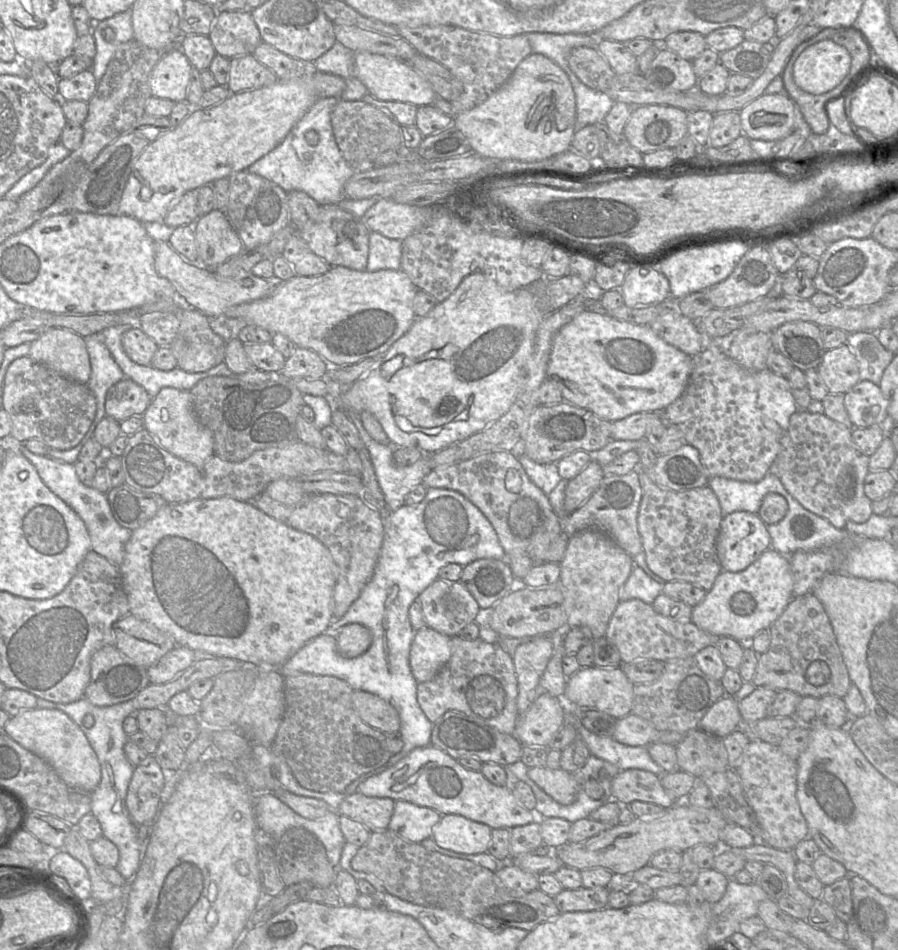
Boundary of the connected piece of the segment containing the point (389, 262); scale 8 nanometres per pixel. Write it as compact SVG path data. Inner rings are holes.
M371 232L369 237L369 255L366 270L401 269L403 241L390 239L377 232Z

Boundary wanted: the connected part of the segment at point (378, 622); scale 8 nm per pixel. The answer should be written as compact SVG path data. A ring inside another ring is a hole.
M429 487L422 501L412 505L404 504L390 513L384 522L384 538L373 576L363 587L359 597L340 619L329 625L326 631L307 642L280 667L272 669L278 669L283 677L302 673L333 676L347 682L354 691L370 692L388 701L400 716L399 733L403 740L403 748L398 754L392 755L383 766L354 780L343 792L316 792L303 788L295 779L285 759L279 757L279 767L271 767L271 773L282 785L287 787L290 793L323 800L331 810L337 811L341 802L347 796L356 793L358 786L368 778L393 767L414 749L431 744L433 723L426 717L418 703L418 682L412 674L409 662L410 648L415 634L409 619L409 607L426 587L439 578L439 571L445 565L457 563L463 567L484 558L507 560L507 555L490 521L471 501L455 490ZM350 623L364 624L371 630L373 637L368 650L355 658L344 657L337 647L336 636L339 629Z

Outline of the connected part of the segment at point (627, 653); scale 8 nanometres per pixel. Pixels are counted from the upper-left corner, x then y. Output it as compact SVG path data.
M636 598L618 603L610 618L605 637L617 647L622 663L638 660L666 662L694 657L705 647L715 645L720 638L700 629L691 620L677 621L663 616L656 612L651 604Z

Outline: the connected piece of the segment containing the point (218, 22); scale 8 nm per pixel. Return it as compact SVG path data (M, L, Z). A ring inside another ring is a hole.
M217 9L216 18L209 33L216 54L228 59L253 54L262 38L251 10L253 9Z

